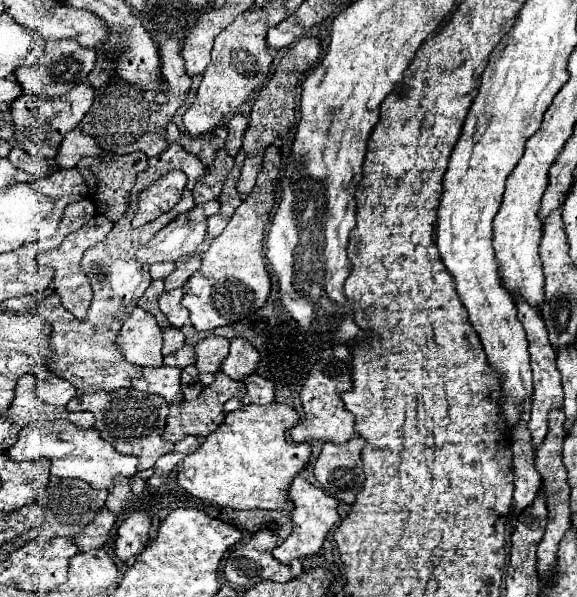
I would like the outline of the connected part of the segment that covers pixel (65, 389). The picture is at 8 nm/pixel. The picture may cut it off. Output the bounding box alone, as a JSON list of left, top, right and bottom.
[36,374,74,406]

